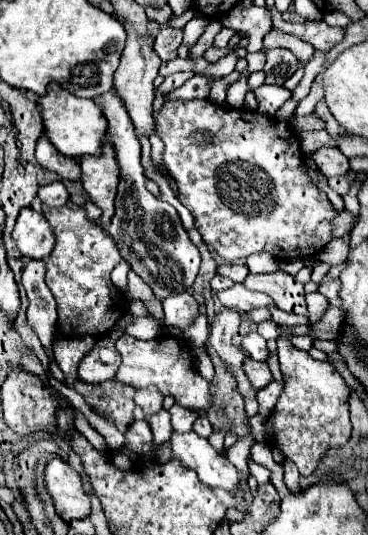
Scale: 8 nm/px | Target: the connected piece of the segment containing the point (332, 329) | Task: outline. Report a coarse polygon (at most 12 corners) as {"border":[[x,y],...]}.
{"border":[[329,305],[311,333],[317,339],[341,337],[341,307]]}

